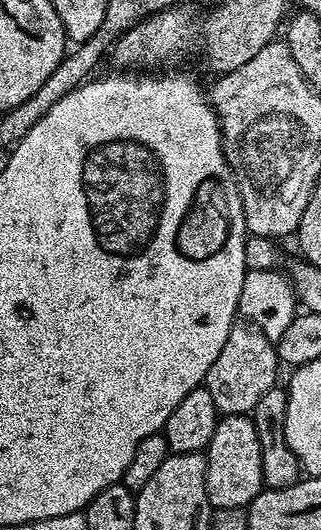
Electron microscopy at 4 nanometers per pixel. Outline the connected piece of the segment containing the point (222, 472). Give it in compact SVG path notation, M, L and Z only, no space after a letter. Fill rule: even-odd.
M228 413L220 416L205 450L207 458L207 502L212 510L243 509L263 492L261 471L261 445L257 443L257 427L245 413Z

